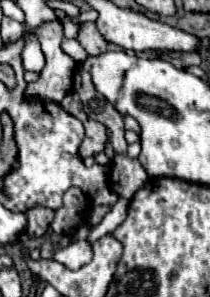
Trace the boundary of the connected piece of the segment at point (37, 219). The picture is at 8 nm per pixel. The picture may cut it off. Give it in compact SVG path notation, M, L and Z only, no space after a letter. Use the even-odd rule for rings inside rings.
M40 206L34 210L28 210L26 216L28 216L28 226L26 226L28 236L44 236L52 224L52 210L46 210Z

